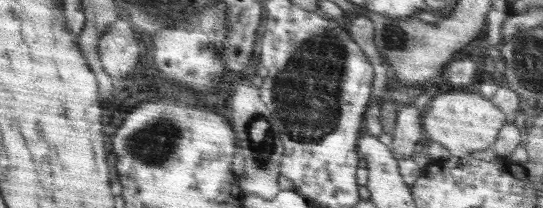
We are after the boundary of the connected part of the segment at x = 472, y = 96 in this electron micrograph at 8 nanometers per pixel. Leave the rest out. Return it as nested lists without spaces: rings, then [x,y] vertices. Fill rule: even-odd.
[[[452,91],[442,95],[433,93],[431,104],[423,113],[422,125],[430,142],[440,143],[452,156],[464,157],[474,151],[492,147],[500,129],[509,120],[500,108],[478,93]]]

